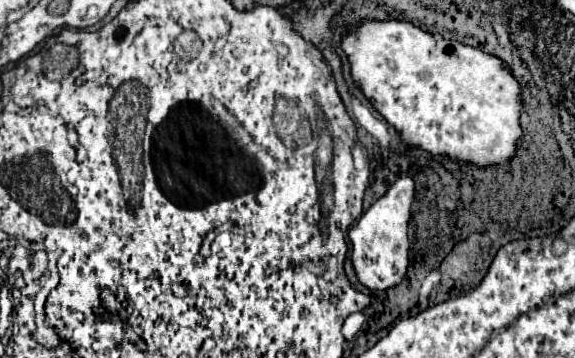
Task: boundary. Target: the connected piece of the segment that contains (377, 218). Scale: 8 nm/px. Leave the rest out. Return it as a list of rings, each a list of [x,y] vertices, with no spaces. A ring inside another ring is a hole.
[[[401,176],[349,230],[349,240],[352,244],[351,260],[355,266],[355,274],[359,282],[369,290],[387,290],[397,286],[405,278],[409,266],[407,228],[411,220],[413,200],[415,182],[409,176]]]

